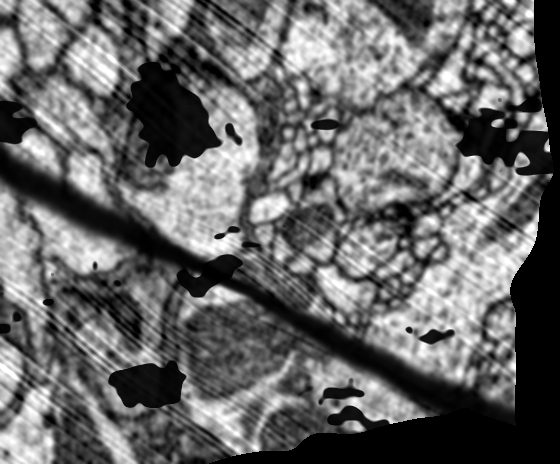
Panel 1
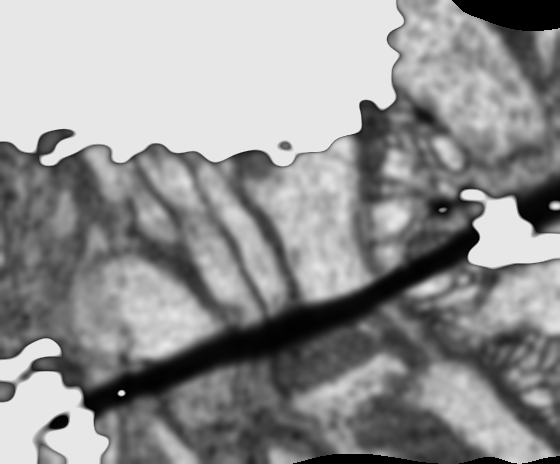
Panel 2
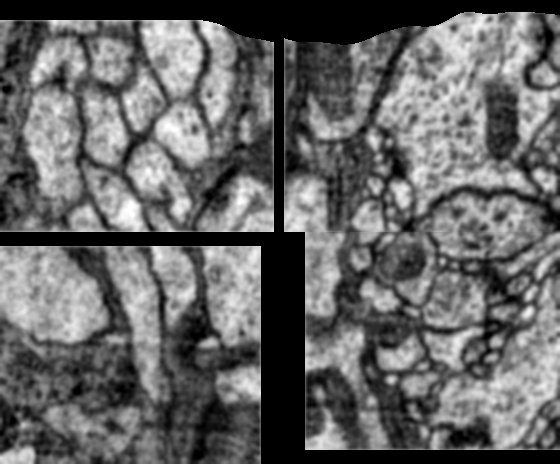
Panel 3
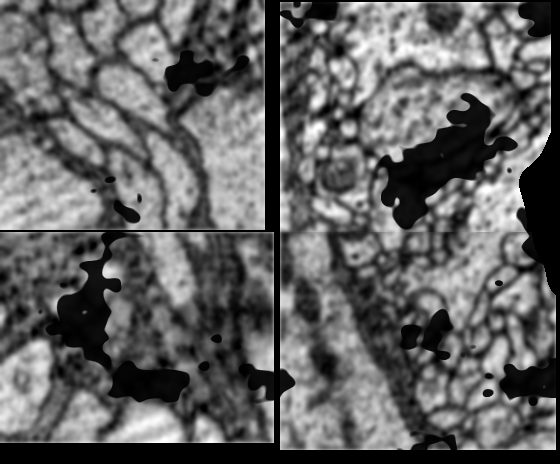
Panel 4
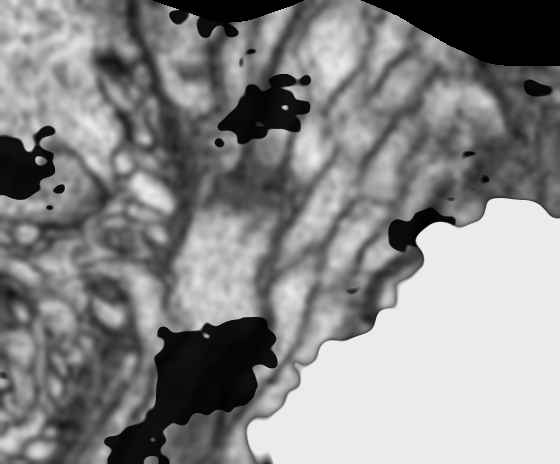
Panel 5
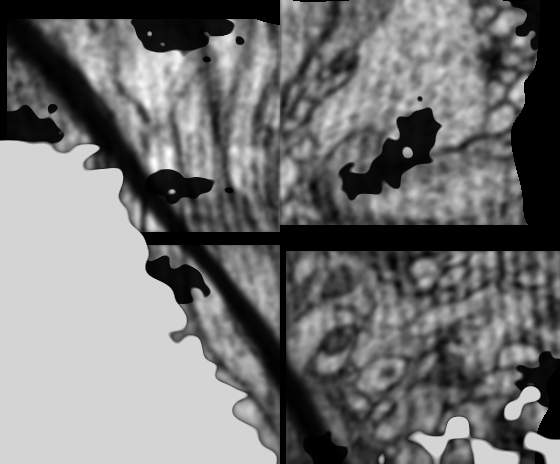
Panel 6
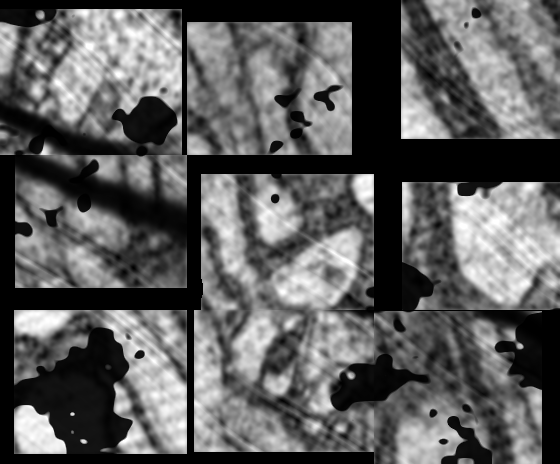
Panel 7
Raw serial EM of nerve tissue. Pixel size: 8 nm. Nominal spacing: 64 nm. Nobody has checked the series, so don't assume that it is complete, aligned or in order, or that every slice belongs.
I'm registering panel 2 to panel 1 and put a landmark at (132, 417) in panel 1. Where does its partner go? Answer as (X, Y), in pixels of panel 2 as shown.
(204, 434)

